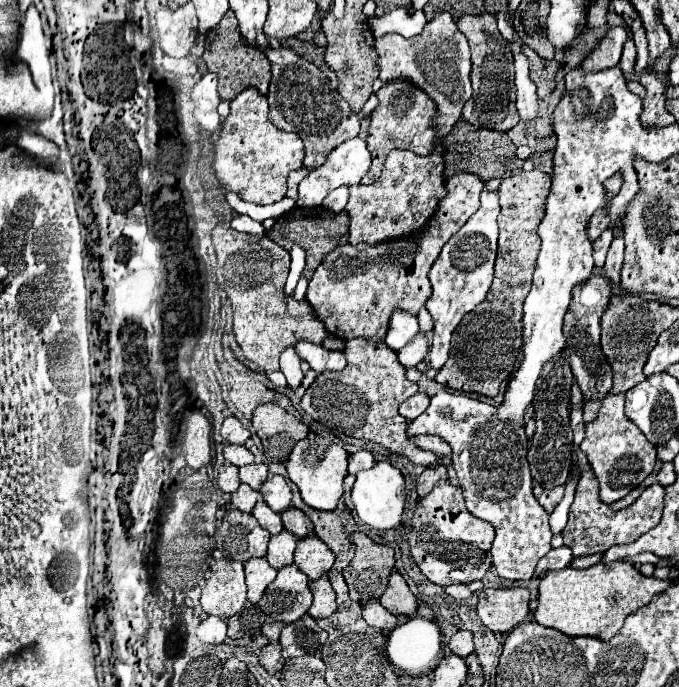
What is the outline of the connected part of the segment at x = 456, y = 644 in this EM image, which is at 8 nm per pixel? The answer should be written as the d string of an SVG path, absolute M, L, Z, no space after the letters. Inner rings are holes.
M459 630L457 634L451 636L449 640L449 648L453 654L461 656L461 658L467 658L471 652L473 652L473 632L469 630Z

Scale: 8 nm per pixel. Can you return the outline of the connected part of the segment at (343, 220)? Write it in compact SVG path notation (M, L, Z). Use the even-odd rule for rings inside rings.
M297 206L297 208L293 208L293 210L289 210L287 214L283 214L283 216L277 220L277 224L267 232L267 236L269 236L273 242L277 242L279 246L283 246L285 250L289 250L289 246L291 246L293 242L299 242L299 244L305 248L305 252L307 252L307 266L305 266L303 276L311 278L313 270L321 264L321 260L323 260L333 248L337 248L339 238L341 238L347 230L349 230L349 216L347 216L345 212L333 214L333 212L325 210L325 208L299 208L299 206Z

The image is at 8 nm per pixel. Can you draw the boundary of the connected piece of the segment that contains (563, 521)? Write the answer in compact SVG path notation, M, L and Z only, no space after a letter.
M577 478L567 482L567 490L565 490L563 500L557 504L557 508L549 516L549 524L551 524L553 534L561 534L565 530L565 526L567 526L567 516L569 516L569 508L571 508L573 494L575 494L575 484L577 484Z

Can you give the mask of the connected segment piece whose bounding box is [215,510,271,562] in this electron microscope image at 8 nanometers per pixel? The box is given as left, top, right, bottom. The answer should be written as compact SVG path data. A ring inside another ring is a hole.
M229 510L223 516L215 538L237 538L237 560L247 562L249 558L267 556L267 544L271 534L257 524L253 514Z

